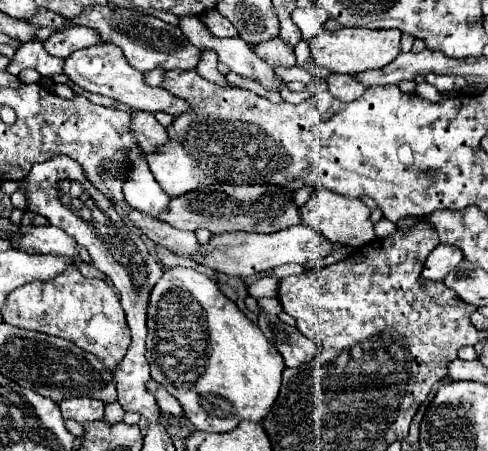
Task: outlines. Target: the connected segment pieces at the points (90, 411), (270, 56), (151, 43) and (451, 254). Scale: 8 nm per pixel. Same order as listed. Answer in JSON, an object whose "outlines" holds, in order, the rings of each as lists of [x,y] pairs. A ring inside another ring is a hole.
{"outlines":[[[[74,396],[74,398],[62,400],[58,406],[62,412],[62,418],[70,418],[70,420],[76,420],[80,424],[84,424],[88,420],[104,418],[104,402],[96,400],[96,398]]],[[[274,38],[270,42],[262,42],[258,46],[254,46],[254,52],[260,54],[260,58],[264,58],[270,66],[292,66],[296,64],[296,56],[294,56],[294,48],[288,48],[288,44],[282,38]]],[[[96,6],[96,8],[88,8],[80,14],[80,18],[76,20],[64,20],[60,14],[56,12],[48,12],[48,10],[38,10],[40,16],[36,16],[36,20],[30,20],[30,24],[42,28],[42,26],[52,26],[56,32],[64,30],[68,26],[74,24],[84,24],[88,28],[96,28],[100,30],[100,36],[104,36],[104,42],[112,42],[120,48],[124,48],[124,56],[128,56],[130,64],[134,68],[140,68],[140,72],[150,72],[154,68],[164,68],[164,70],[192,70],[198,66],[202,50],[196,48],[194,44],[188,42],[188,38],[182,34],[182,30],[178,26],[170,26],[154,16],[148,14],[134,14],[130,10],[124,8],[108,8],[108,6]]],[[[448,244],[436,246],[430,252],[428,260],[424,262],[422,280],[444,280],[444,276],[462,262],[462,258],[464,254],[456,246],[448,246]]]]}

